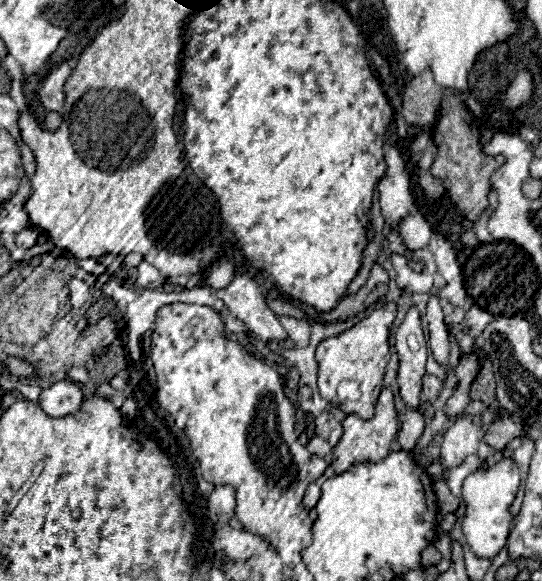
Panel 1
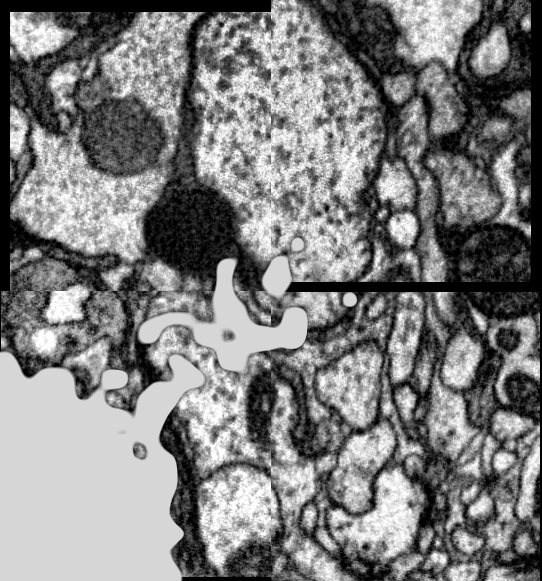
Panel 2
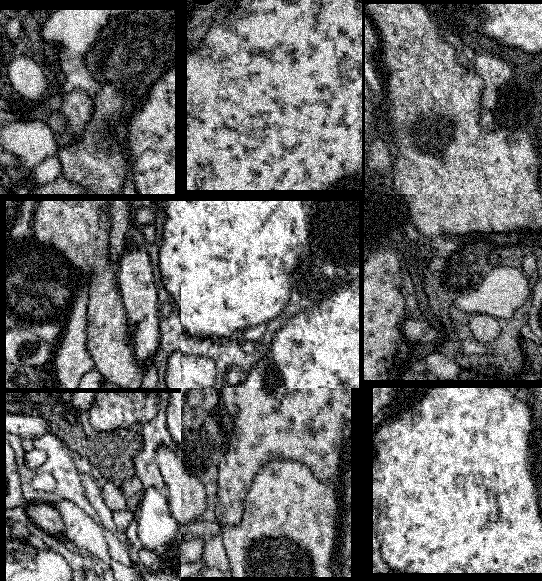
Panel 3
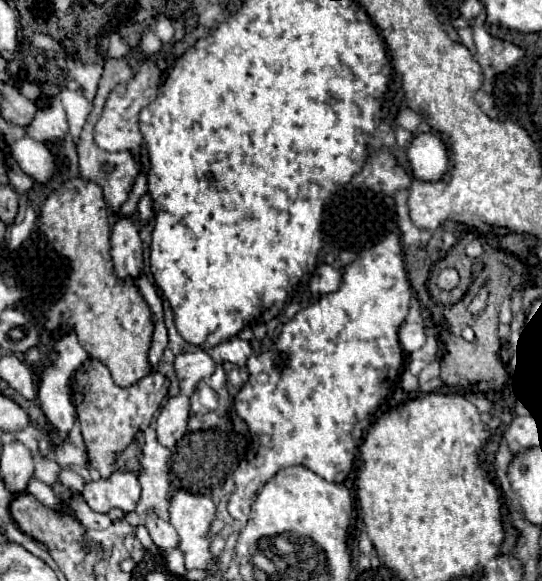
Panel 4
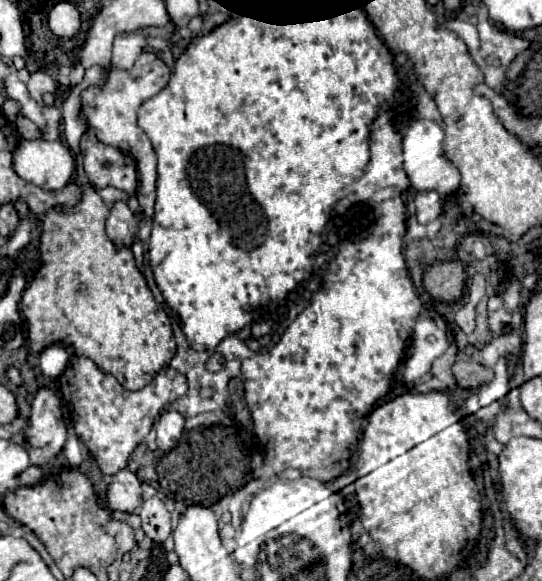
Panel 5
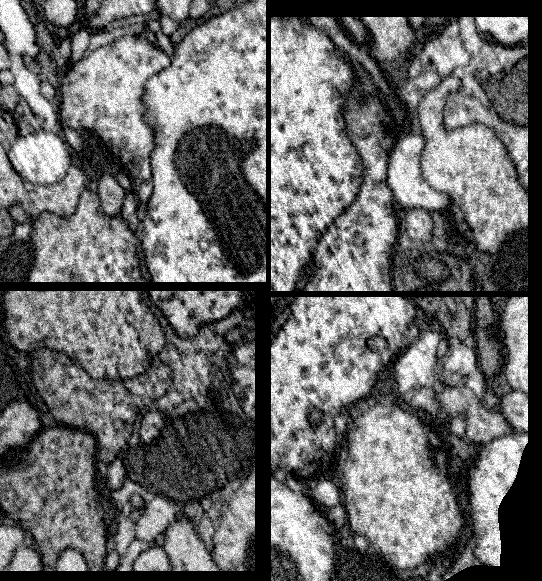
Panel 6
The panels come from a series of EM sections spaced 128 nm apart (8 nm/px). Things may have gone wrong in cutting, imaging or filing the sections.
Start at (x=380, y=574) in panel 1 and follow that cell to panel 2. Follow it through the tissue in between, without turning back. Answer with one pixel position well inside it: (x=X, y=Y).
(x=370, y=541)

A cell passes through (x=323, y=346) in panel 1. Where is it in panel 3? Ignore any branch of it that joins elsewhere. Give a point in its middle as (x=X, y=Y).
(x=181, y=379)

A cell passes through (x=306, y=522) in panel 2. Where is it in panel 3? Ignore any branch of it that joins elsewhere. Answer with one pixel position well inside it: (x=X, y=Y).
(x=281, y=553)

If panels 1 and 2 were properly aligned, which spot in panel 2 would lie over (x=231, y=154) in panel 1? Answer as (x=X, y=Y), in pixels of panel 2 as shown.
(x=244, y=167)

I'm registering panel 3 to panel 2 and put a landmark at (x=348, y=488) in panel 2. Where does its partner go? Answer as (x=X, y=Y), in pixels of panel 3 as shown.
(x=182, y=485)

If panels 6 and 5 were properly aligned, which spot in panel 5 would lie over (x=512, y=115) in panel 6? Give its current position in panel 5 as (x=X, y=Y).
(x=526, y=98)

